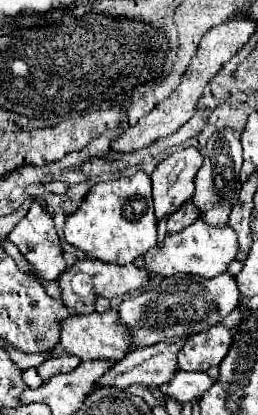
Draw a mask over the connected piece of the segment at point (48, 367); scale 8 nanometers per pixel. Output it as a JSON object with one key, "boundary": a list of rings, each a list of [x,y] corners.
{"boundary":[[[55,352],[51,360],[43,362],[43,364],[37,368],[37,372],[39,372],[39,376],[43,378],[43,382],[47,382],[47,380],[49,380],[51,376],[55,376],[55,374],[71,372],[73,368],[79,366],[79,362],[81,362],[81,360],[79,360],[77,356],[73,356],[73,354],[67,354],[67,352]]]}

